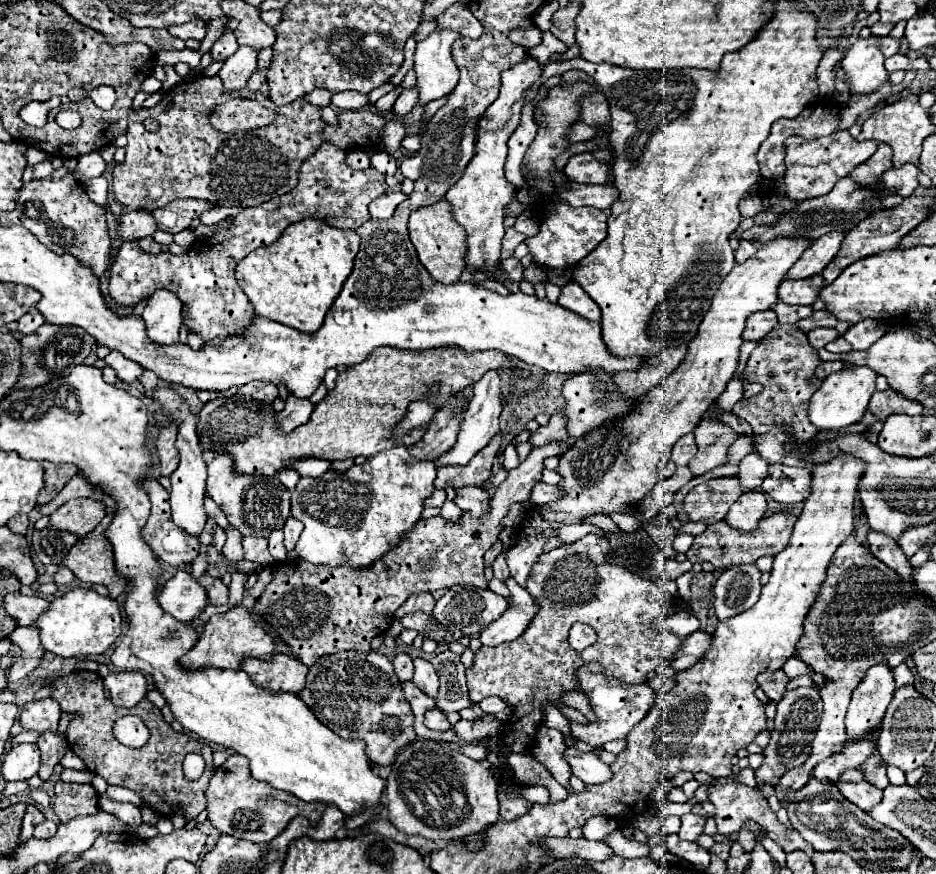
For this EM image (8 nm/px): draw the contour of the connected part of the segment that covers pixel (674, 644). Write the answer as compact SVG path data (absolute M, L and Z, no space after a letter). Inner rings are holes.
M586 534L574 544L554 548L552 552L540 556L536 568L532 570L532 576L528 576L526 588L534 596L534 602L538 604L538 612L524 630L524 634L512 642L504 642L494 648L482 646L476 652L472 670L466 670L468 690L474 702L480 702L486 696L500 696L512 708L512 716L506 720L502 728L502 740L512 752L528 752L536 736L536 726L542 722L542 706L548 700L554 702L564 716L578 722L586 720L578 710L558 704L562 692L578 690L576 670L580 668L580 664L598 660L602 662L602 666L608 670L610 676L616 676L626 684L640 684L646 682L646 674L650 670L656 670L658 666L668 666L670 658L678 652L680 644L684 642L684 638L674 632L664 632L654 628L654 622L666 616L668 594L654 580L644 580L634 572L628 572L628 568L620 568L618 564L608 564L608 540L604 536ZM574 622L584 622L598 632L598 640L592 648L586 648L582 652L570 648L568 630Z

